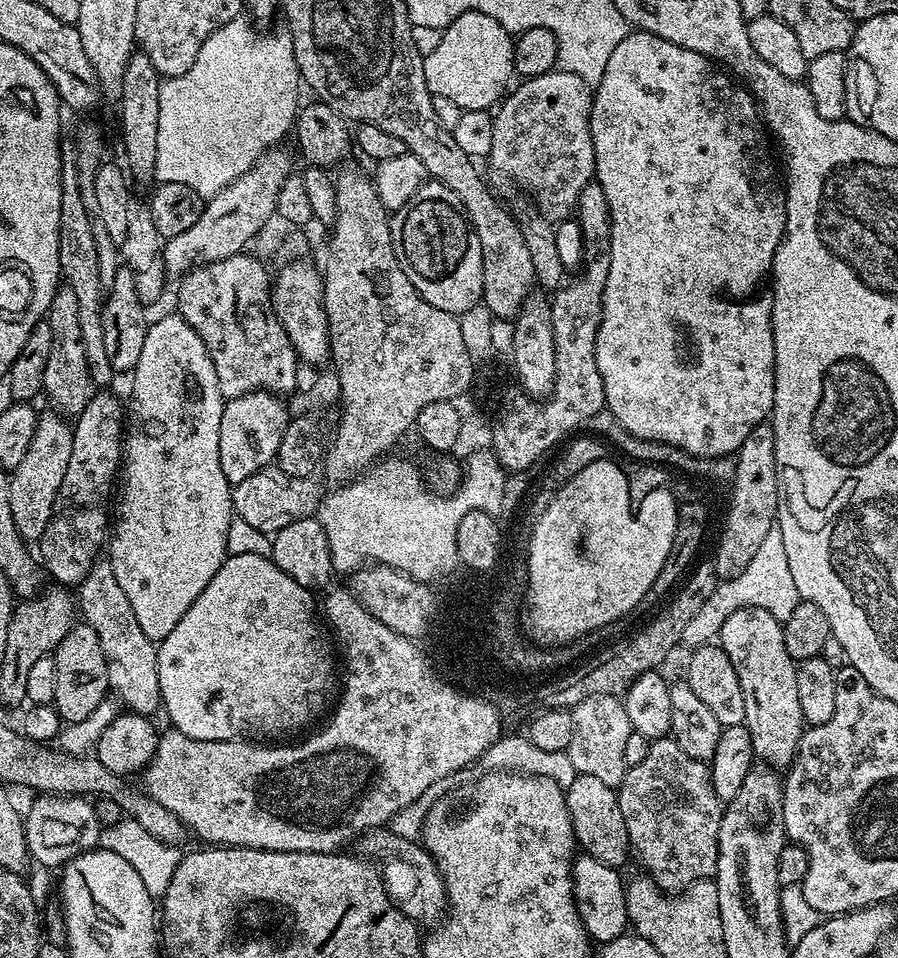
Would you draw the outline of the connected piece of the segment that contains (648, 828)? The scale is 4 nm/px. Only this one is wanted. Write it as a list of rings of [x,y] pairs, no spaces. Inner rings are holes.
[[[671,738],[662,740],[653,740],[650,743],[650,750],[646,753],[646,759],[638,762],[638,766],[629,768],[624,780],[618,789],[620,805],[622,806],[622,818],[626,818],[626,834],[628,835],[628,843],[634,849],[634,856],[640,859],[643,871],[653,882],[662,889],[663,892],[675,894],[684,891],[694,882],[706,880],[715,877],[716,867],[718,866],[718,830],[722,826],[722,818],[724,817],[725,805],[718,798],[718,794],[714,794],[714,786],[712,779],[708,773],[709,765],[705,761],[698,758],[690,758],[690,754],[686,754],[686,750],[682,750],[682,746],[678,746],[678,742]]]

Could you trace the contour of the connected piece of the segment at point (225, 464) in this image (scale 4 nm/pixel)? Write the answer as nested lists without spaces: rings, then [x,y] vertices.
[[[258,391],[247,392],[225,403],[222,426],[218,426],[218,458],[229,484],[236,485],[275,461],[290,419],[290,411],[280,400],[283,399],[275,392]]]

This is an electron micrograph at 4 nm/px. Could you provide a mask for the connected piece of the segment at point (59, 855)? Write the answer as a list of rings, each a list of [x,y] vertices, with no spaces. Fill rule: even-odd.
[[[40,794],[37,800],[29,806],[24,816],[24,837],[28,847],[29,857],[36,860],[44,868],[56,868],[69,864],[79,852],[90,852],[100,843],[100,829],[102,825],[96,817],[96,809],[91,799],[83,796],[69,796],[67,794]]]

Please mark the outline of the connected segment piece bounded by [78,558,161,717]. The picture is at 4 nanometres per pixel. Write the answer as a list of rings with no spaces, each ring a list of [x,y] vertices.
[[[97,559],[90,574],[79,584],[78,612],[83,623],[89,624],[94,634],[98,634],[98,642],[102,642],[111,695],[127,711],[151,717],[154,709],[161,704],[157,645],[150,638],[146,638],[146,634],[142,634],[142,626],[138,626],[138,618],[134,618],[134,610],[130,607],[126,593],[122,586],[118,586],[118,578],[114,578],[111,560]]]

